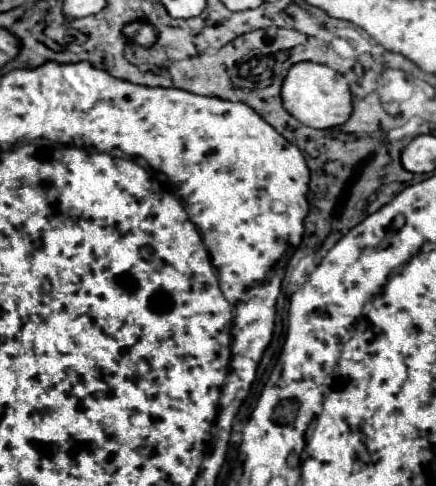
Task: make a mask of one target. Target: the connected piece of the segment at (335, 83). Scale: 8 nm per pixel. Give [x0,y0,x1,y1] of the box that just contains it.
[281,61,353,129]

